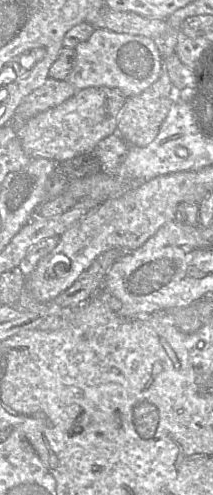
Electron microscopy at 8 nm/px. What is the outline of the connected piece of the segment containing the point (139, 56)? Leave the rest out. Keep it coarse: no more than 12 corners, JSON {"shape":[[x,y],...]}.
{"shape":[[95,28],[66,79],[126,98],[156,82],[151,38]]}

